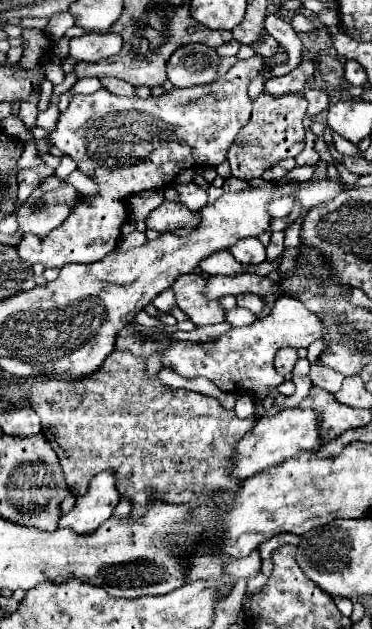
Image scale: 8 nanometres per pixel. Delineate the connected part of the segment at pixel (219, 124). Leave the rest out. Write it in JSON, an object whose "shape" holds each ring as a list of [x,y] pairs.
{"shape":[[[255,55],[247,61],[237,61],[213,85],[173,89],[165,91],[159,97],[149,95],[147,99],[119,97],[109,93],[107,89],[99,89],[91,95],[73,95],[69,107],[59,115],[57,129],[49,135],[49,145],[57,147],[63,155],[71,157],[77,163],[77,169],[95,181],[97,193],[95,195],[77,193],[69,217],[59,227],[55,227],[45,237],[27,235],[27,239],[21,239],[21,243],[17,245],[19,257],[31,265],[41,263],[43,267],[61,269],[67,263],[95,263],[103,259],[107,253],[111,253],[119,243],[121,225],[127,221],[127,207],[123,207],[125,199],[141,191],[167,187],[181,169],[199,165],[215,167],[225,161],[229,145],[233,143],[239,129],[251,117],[251,97],[247,93],[247,87],[259,75],[261,67],[263,57]]]}

